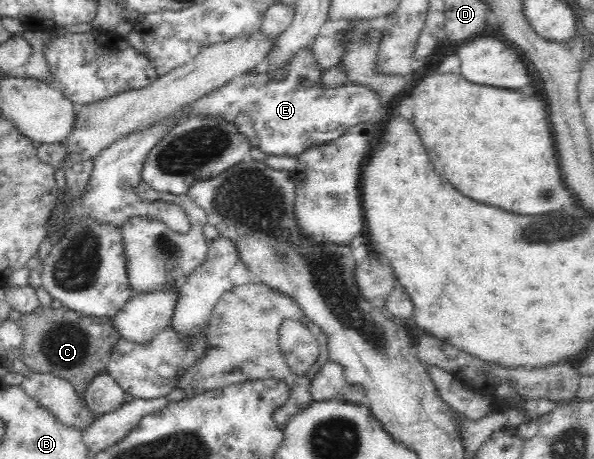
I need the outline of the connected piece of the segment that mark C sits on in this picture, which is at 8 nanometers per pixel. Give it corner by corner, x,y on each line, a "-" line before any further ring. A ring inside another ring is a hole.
40,303
27,315
17,321
22,331
22,342
18,347
21,361
31,371
40,374
51,372
59,378
67,379
83,395
89,383
100,370
108,365
108,353
113,344
121,338
112,317
93,317
75,309
61,307
53,310

